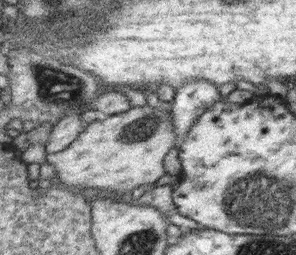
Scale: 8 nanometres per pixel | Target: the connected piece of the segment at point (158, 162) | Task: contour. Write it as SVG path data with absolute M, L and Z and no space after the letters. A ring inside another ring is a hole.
M148 106L133 108L116 116L100 117L92 122L70 147L65 151L48 155L46 161L55 168L55 174L58 174L60 180L57 182L59 185L70 185L80 194L84 189L101 190L106 196L114 197L135 192L139 187L150 186L160 177L168 176L164 169L164 159L170 153L170 149L179 149L183 144L176 136L172 121L174 121L172 108L169 111L161 111Z

